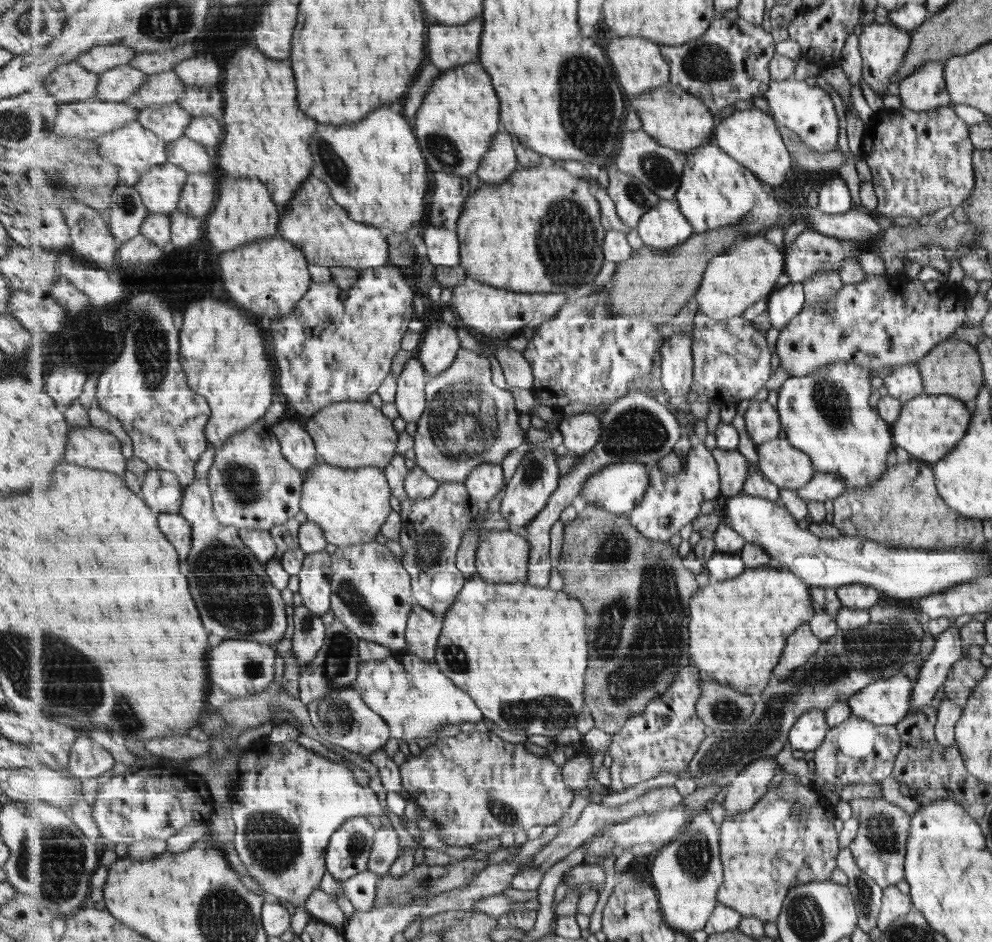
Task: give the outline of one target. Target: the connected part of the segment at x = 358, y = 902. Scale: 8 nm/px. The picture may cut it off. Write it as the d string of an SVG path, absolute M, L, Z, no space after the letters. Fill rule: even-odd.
M367 869L343 881L344 896L363 912L373 910L377 902L377 884L380 877Z

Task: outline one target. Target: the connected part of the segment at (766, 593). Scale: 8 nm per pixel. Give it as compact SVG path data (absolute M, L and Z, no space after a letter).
M746 568L731 580L712 580L691 598L691 658L713 680L758 696L781 661L787 640L815 616L810 588L785 568Z

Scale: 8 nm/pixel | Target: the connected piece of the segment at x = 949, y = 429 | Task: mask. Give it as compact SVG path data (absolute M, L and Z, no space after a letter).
M922 392L902 403L897 420L891 424L891 433L895 446L906 450L910 460L936 463L961 440L972 419L973 416L969 414L967 406L961 399L953 395L926 395Z

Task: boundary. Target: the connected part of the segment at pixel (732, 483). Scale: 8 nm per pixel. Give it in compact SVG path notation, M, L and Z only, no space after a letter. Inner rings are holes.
M718 446L713 456L719 465L721 492L726 498L744 492L743 486L749 478L749 461L737 450L723 450Z

